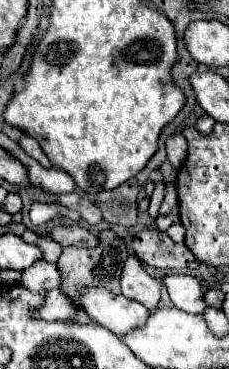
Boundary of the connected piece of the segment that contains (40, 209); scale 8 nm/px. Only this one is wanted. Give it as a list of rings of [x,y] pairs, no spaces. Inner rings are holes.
[[[37,201],[34,202],[30,208],[29,218],[34,226],[40,226],[59,213],[73,221],[78,221],[81,218],[79,213],[76,211],[67,209],[63,206],[44,204]]]

